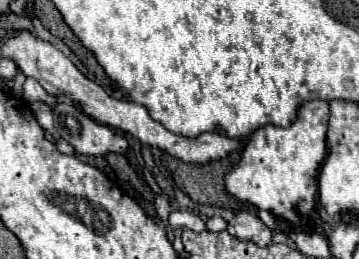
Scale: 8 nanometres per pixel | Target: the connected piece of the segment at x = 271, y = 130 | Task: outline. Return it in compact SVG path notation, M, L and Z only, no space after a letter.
M310 100L302 104L296 124L288 128L272 124L260 128L244 148L236 170L226 176L226 190L238 200L254 204L258 210L268 210L294 226L306 226L316 206L316 174L326 156L328 118L328 102Z

